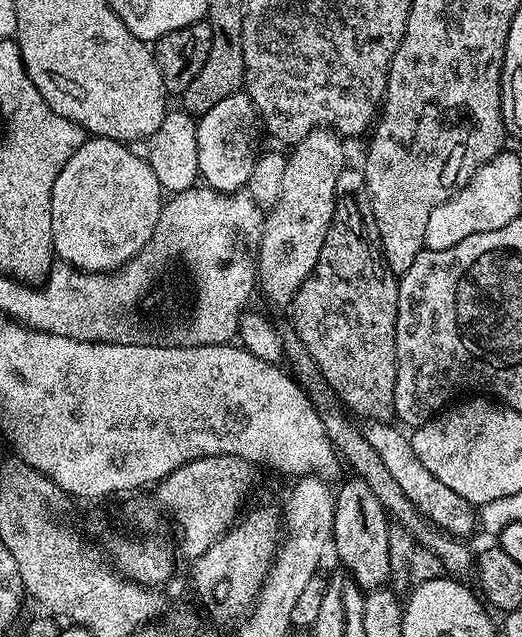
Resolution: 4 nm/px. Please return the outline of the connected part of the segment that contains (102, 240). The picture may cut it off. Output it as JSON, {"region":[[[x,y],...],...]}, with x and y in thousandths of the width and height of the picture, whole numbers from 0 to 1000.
{"region":[[[169,214],[157,231],[140,243],[140,250],[132,250],[132,256],[125,256],[125,262],[117,262],[117,275],[109,275],[109,281],[102,287],[98,342],[102,344],[102,388],[107,405],[136,414],[161,429],[220,427],[222,422],[257,407],[289,380],[289,370],[297,367],[297,358],[305,349],[305,334],[312,330],[314,314],[316,298],[301,287],[301,275],[293,275],[293,262],[285,262],[285,256],[262,250],[262,243],[255,243],[251,234],[234,221],[218,221],[207,215]]]}

